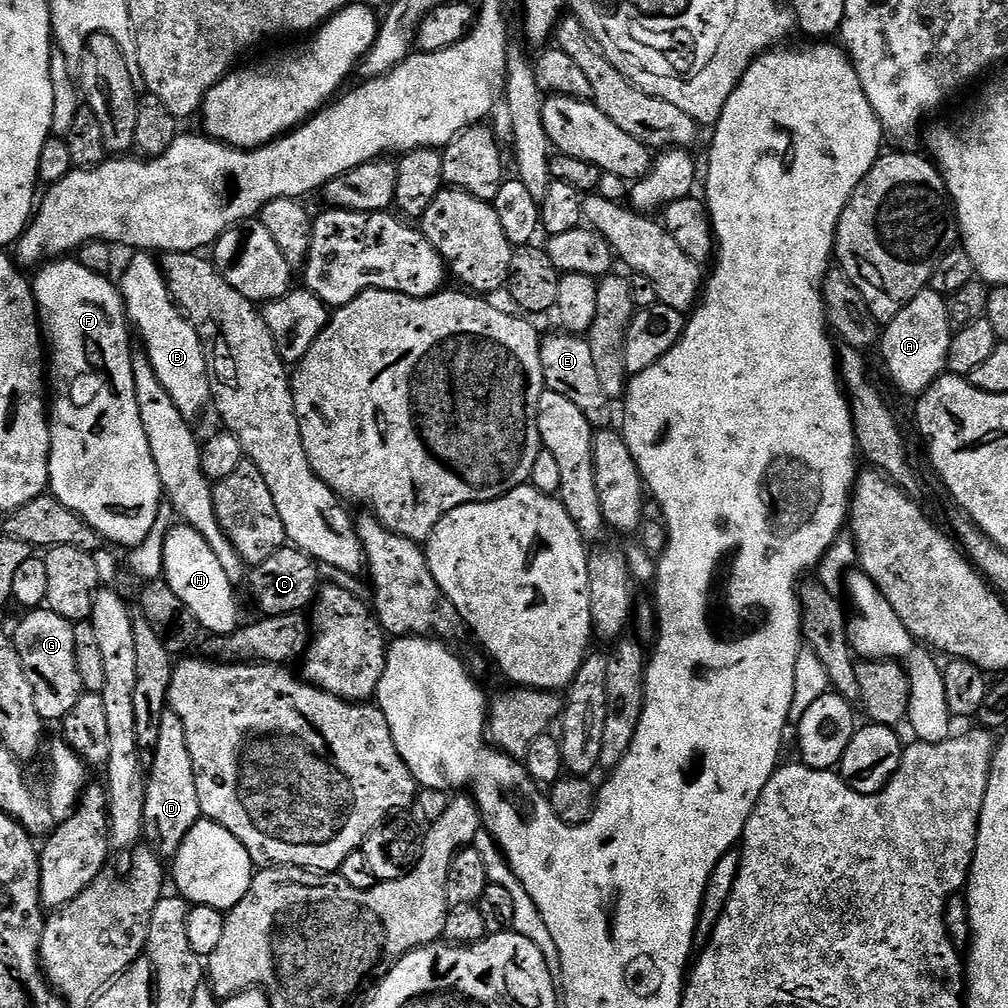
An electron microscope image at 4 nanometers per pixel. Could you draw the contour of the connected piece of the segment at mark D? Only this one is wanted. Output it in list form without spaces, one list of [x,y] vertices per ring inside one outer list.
[[[171,710],[162,714],[162,727],[158,729],[158,742],[154,749],[150,771],[146,776],[148,793],[144,807],[144,826],[151,847],[161,857],[175,857],[186,834],[202,819],[198,806],[198,786],[194,762],[190,762],[190,750],[186,746],[186,730],[182,718]]]

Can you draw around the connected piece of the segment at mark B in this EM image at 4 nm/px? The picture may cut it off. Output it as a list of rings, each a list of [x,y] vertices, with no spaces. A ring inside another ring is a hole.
[[[137,251],[133,256],[136,257],[129,262],[124,277],[118,280],[120,295],[124,298],[131,327],[138,336],[140,331],[140,336],[144,339],[143,349],[154,366],[154,372],[158,374],[158,382],[162,382],[162,386],[166,386],[166,394],[174,398],[174,406],[182,410],[188,421],[195,421],[195,416],[207,404],[209,407],[212,400],[212,382],[208,360],[204,357],[204,347],[194,326],[177,308],[157,257],[142,251]]]

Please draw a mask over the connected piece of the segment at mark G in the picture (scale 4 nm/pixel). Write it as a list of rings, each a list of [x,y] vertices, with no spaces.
[[[44,606],[29,611],[27,615],[17,626],[16,632],[14,628],[14,643],[22,658],[22,666],[30,678],[30,686],[34,686],[34,706],[38,706],[38,714],[46,722],[60,722],[66,714],[70,714],[70,710],[74,710],[78,698],[86,692],[76,661],[76,630],[73,621],[48,611]]]

